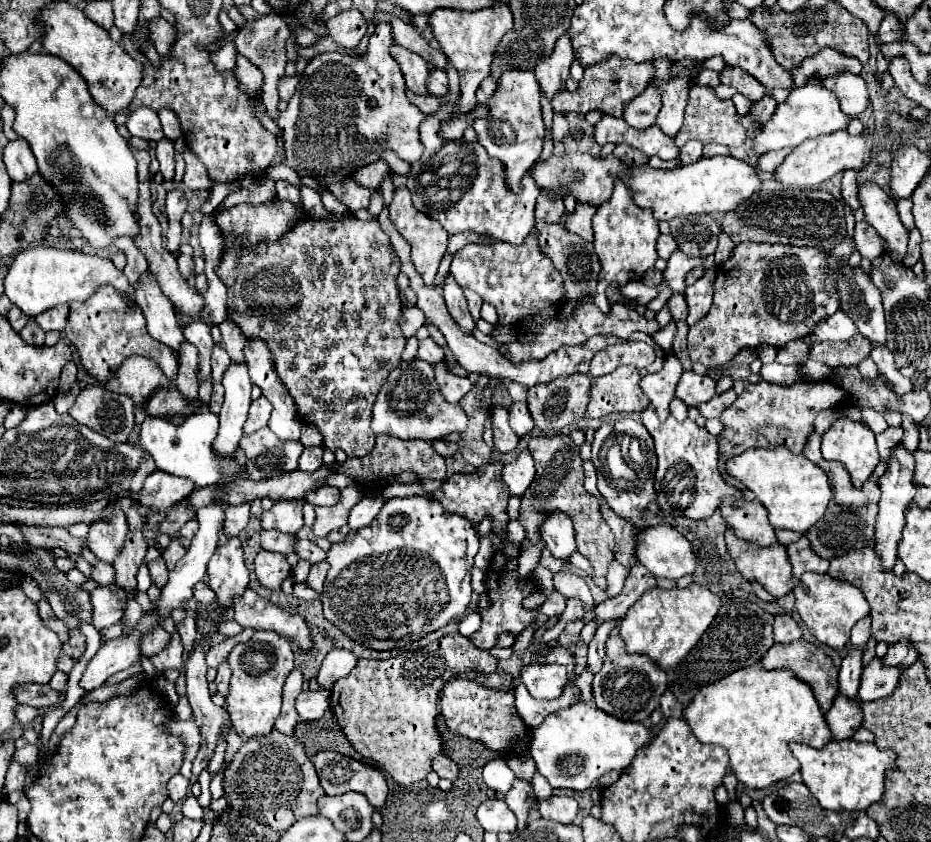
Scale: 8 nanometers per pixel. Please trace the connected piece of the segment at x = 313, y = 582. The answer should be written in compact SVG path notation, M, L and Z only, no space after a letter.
M320 562L320 564L314 564L310 568L310 574L308 574L308 580L306 584L316 590L318 594L322 594L322 584L324 584L324 578L326 578L326 570L328 570L328 564L326 562Z

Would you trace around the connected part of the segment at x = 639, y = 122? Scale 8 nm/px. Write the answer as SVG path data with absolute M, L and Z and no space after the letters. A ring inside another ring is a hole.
M646 88L640 96L630 100L624 106L624 120L634 128L648 128L654 124L658 114L658 92L654 88Z

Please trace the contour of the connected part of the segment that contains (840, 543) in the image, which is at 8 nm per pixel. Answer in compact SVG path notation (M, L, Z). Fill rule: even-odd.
M820 460L818 466L822 466L830 478L832 500L828 504L824 518L818 520L818 524L814 524L806 536L810 538L810 546L816 554L820 554L822 558L834 558L834 556L842 556L842 552L848 552L850 548L862 548L862 544L874 538L880 488L878 484L870 484L870 482L866 482L862 488L854 488L848 470L840 462Z

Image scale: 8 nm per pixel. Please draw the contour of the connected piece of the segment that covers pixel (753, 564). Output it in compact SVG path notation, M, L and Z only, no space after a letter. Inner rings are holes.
M726 528L724 540L726 540L726 548L728 548L730 556L734 558L736 566L738 566L738 572L748 580L760 582L774 598L780 598L780 596L788 594L792 588L802 584L800 580L792 576L792 566L790 566L790 560L786 556L786 546L774 544L770 548L764 548L764 546L758 546L754 542L740 540L732 528Z

